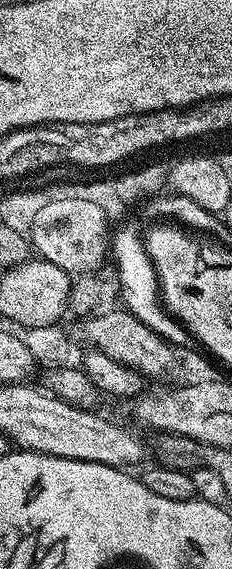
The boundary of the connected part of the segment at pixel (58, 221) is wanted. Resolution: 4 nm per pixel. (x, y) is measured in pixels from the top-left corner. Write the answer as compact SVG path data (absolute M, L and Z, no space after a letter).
M52 203L51 206L40 211L40 215L36 217L36 222L30 226L30 242L33 252L39 258L58 265L58 269L67 271L69 276L75 277L77 275L96 273L101 270L99 267L103 265L104 258L107 260L110 255L110 224L102 207L92 206L92 203Z

